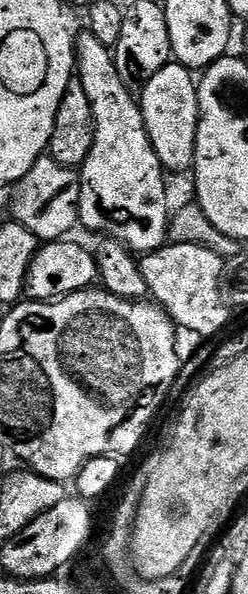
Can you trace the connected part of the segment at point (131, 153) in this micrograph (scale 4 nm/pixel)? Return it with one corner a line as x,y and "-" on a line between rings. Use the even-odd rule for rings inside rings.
82,32
82,34
78,33
76,35
75,74
83,84
83,92
87,92
87,100
91,100
91,108
93,109
93,143
91,144
91,152
87,156
85,163
79,168
81,191
79,192
78,212
80,214
80,225
82,227
86,226
89,230
94,230
95,233
101,234
100,236
104,236
106,239
121,242
128,251
137,256
150,254
153,250
159,250
162,246
166,245
167,239
171,234
171,209
169,210
169,198
171,198
171,194
165,188
166,171
163,169
159,156
147,136
147,128
141,115
141,103
135,97
134,91
123,84
123,80
119,76
119,68
117,67
117,59
114,51
108,46
99,44
97,37
91,33

